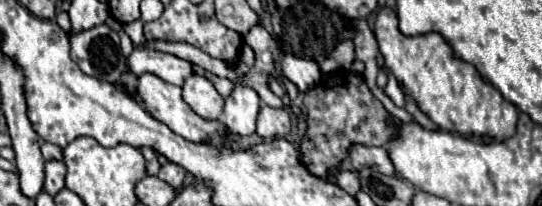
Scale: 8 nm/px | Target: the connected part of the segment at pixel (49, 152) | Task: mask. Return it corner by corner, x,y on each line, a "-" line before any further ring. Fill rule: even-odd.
41,143
41,153
43,153
43,159
49,161
49,159
61,159
63,157
63,149
53,145
53,143

